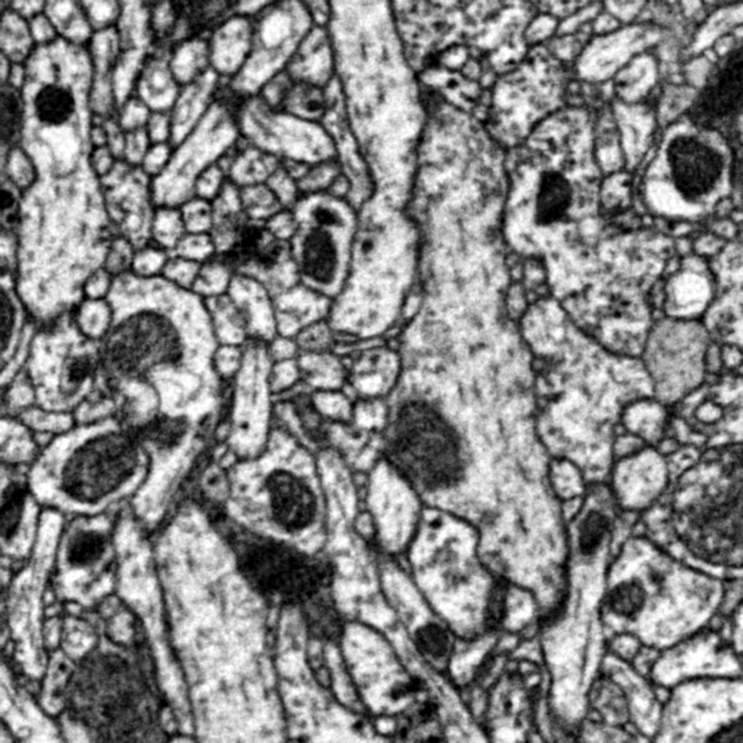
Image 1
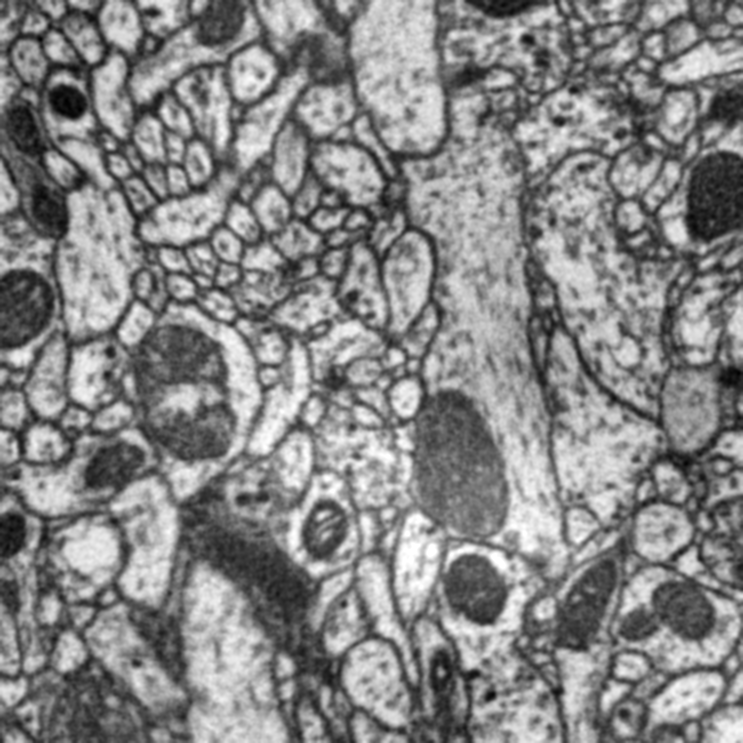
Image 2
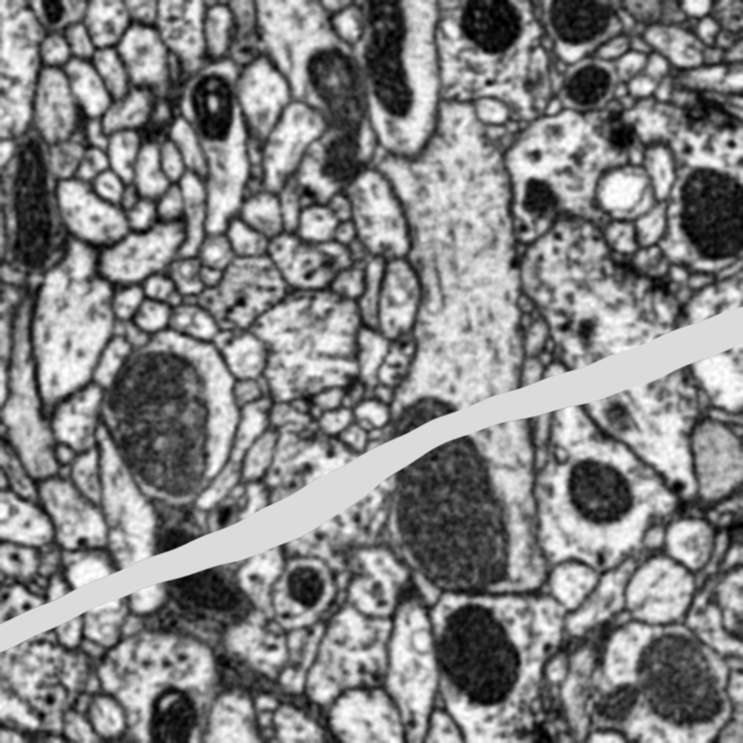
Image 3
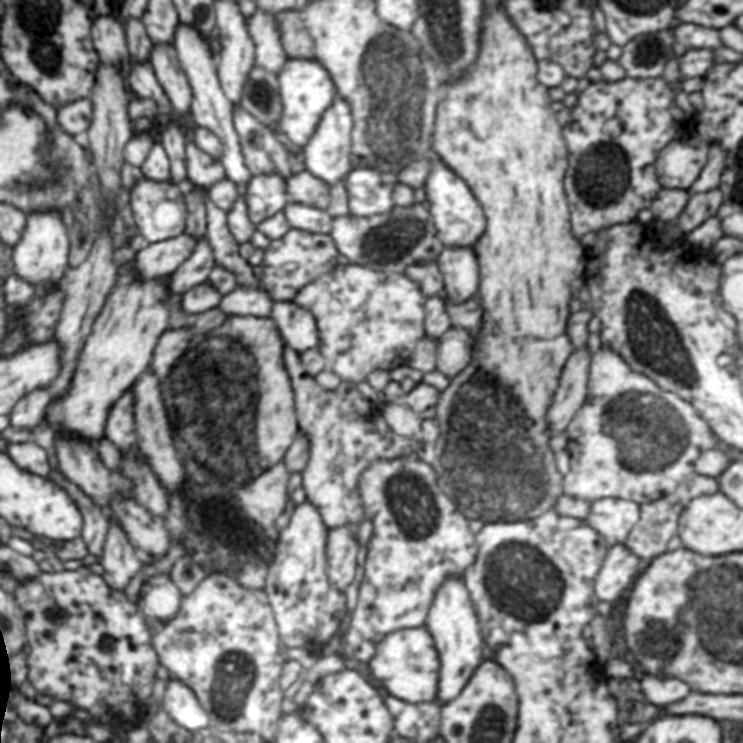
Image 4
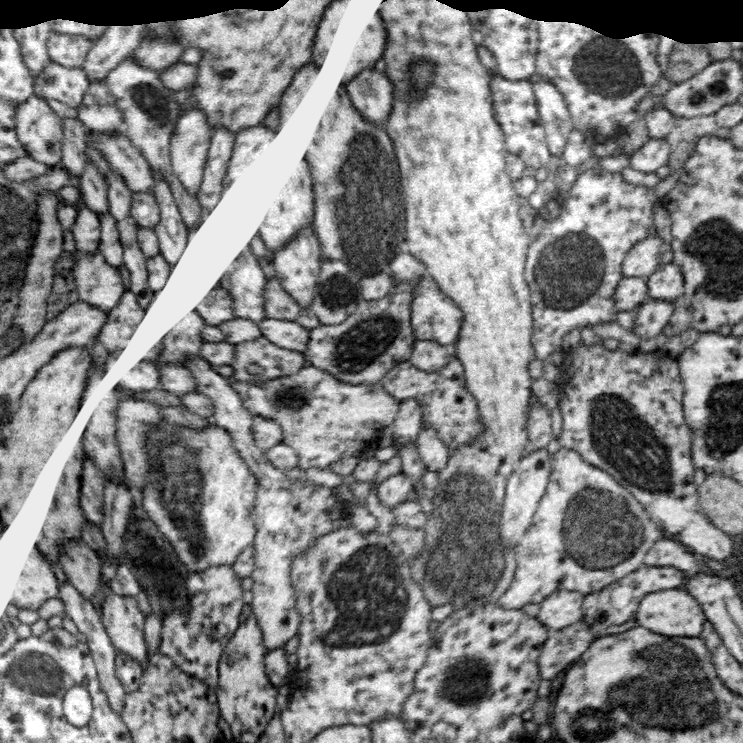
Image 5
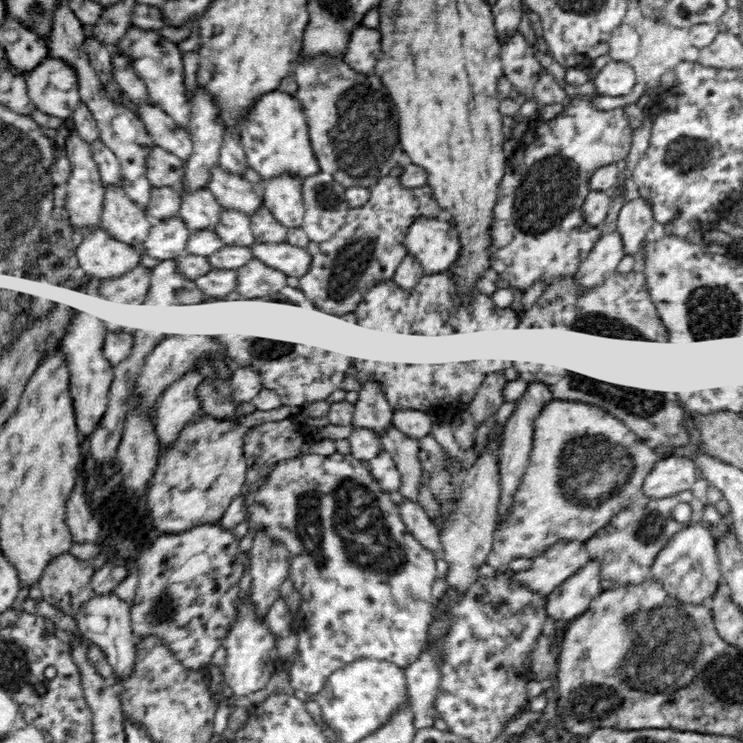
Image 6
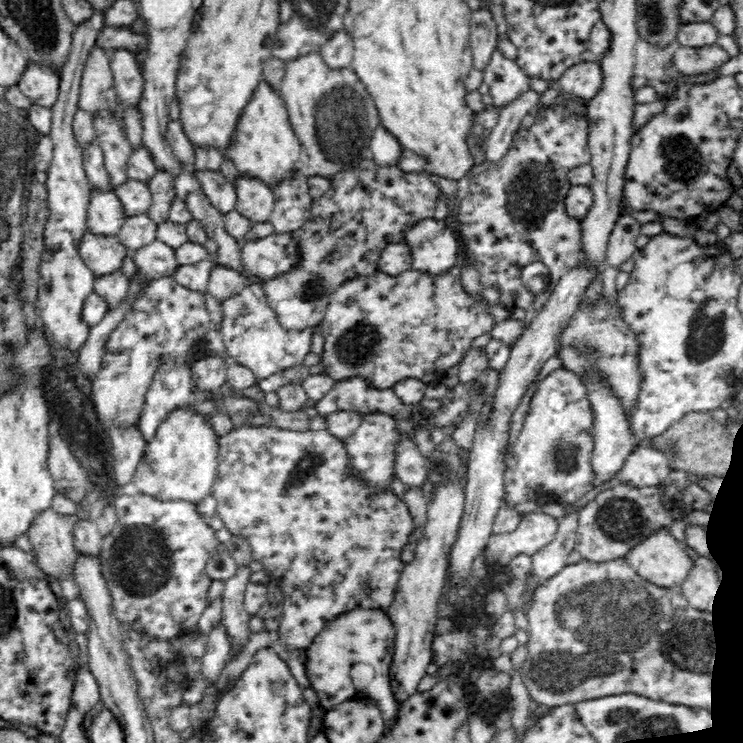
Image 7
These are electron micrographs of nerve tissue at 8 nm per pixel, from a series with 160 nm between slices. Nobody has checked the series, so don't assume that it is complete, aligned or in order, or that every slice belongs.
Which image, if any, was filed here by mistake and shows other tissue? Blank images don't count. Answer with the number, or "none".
none

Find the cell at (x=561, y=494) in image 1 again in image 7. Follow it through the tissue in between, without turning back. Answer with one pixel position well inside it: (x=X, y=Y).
(x=534, y=531)

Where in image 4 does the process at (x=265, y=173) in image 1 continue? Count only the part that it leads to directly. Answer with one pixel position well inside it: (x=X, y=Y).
(x=306, y=190)

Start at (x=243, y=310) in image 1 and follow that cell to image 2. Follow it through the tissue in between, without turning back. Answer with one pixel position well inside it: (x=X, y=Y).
(x=284, y=402)

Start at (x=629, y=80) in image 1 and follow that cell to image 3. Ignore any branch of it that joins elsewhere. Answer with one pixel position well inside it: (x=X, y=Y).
(x=659, y=163)

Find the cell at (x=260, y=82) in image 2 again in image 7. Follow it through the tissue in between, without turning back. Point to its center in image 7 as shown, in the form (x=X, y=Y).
(x=265, y=148)

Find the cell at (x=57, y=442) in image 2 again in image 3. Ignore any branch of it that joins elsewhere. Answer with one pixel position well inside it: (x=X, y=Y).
(x=80, y=526)

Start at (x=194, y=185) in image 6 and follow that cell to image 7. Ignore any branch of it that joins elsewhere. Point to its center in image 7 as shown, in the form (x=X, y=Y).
(x=162, y=192)

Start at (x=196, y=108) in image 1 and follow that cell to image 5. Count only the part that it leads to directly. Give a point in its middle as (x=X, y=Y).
(x=182, y=345)

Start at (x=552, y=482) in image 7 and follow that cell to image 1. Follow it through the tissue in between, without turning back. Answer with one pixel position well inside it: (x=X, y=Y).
(x=581, y=393)

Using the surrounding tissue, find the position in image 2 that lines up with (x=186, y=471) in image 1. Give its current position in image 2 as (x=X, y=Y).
(x=220, y=470)

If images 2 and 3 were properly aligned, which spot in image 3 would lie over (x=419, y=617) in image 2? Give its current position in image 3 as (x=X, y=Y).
(x=423, y=682)

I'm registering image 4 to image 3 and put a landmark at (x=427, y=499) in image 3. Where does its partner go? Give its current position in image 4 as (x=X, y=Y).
(x=466, y=444)

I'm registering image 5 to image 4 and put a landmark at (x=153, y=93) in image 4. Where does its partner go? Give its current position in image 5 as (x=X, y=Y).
(x=91, y=159)

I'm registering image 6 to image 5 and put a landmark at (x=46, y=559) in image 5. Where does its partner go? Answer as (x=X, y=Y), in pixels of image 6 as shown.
(x=25, y=551)

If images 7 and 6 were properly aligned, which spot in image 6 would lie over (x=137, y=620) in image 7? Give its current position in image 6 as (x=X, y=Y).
(x=157, y=672)

